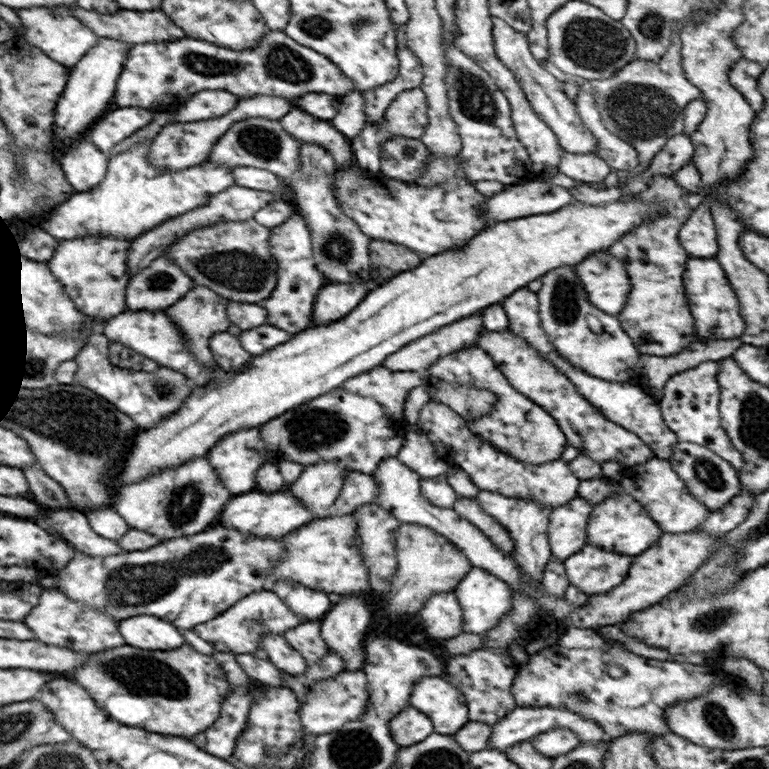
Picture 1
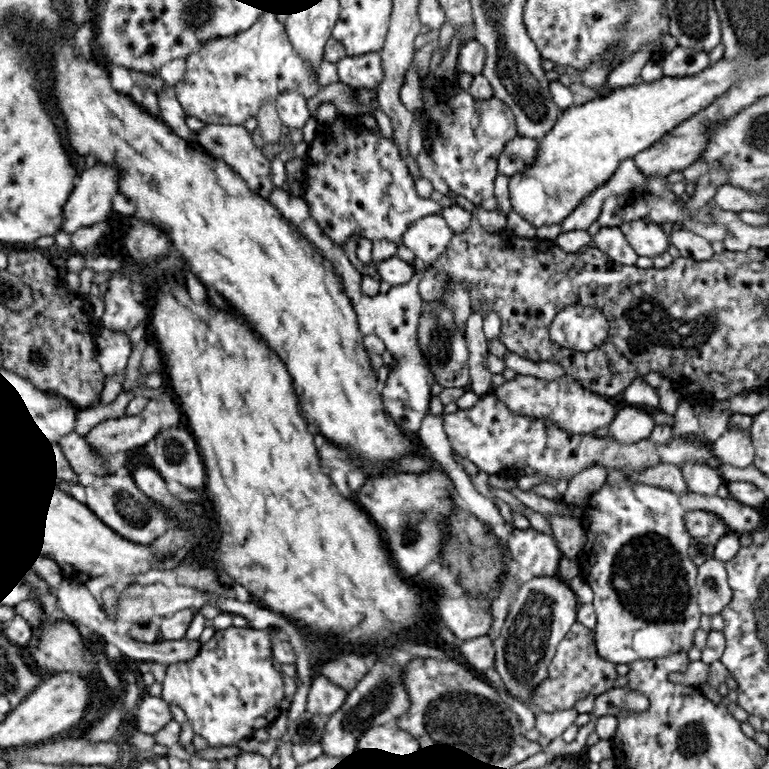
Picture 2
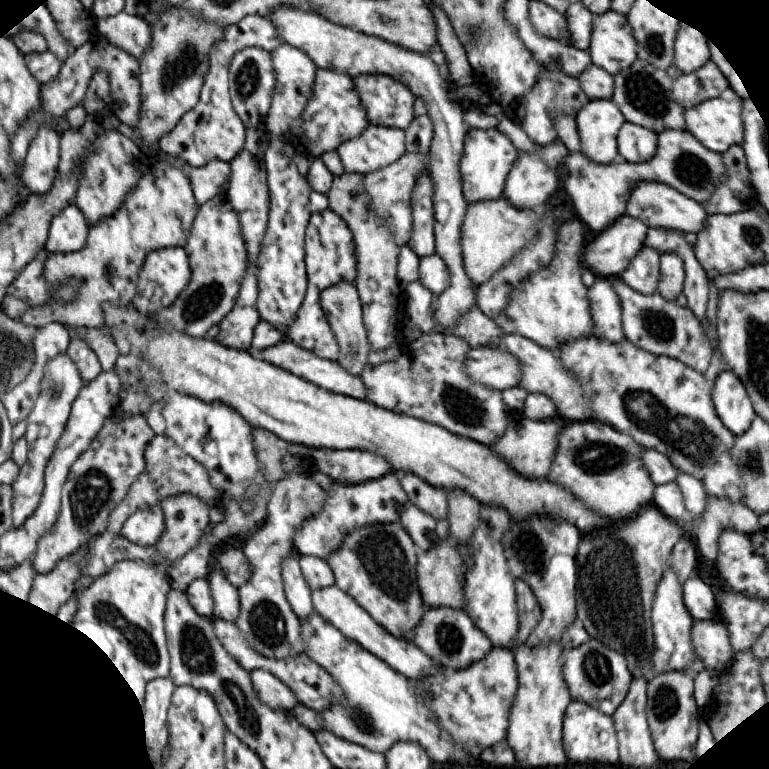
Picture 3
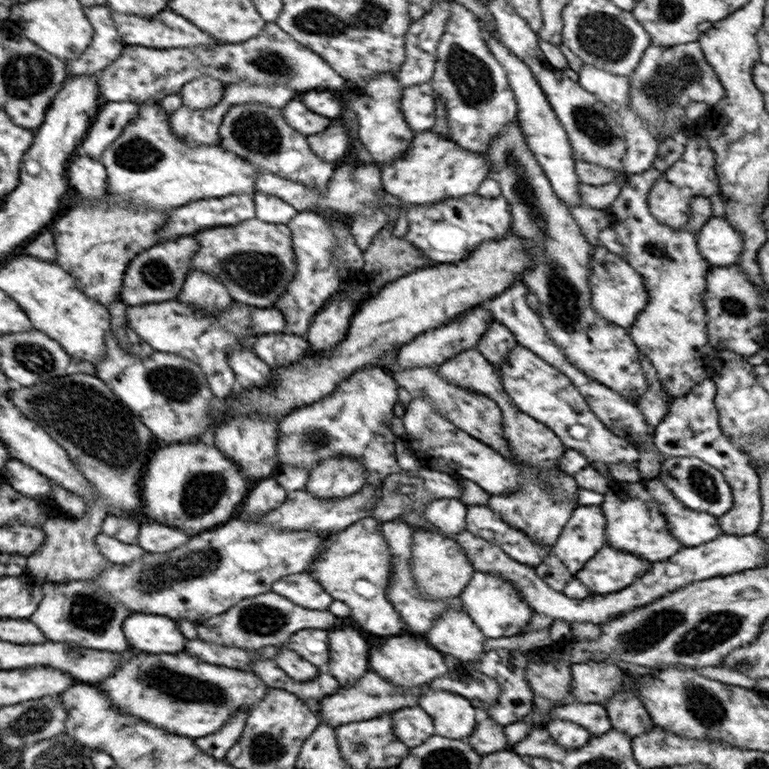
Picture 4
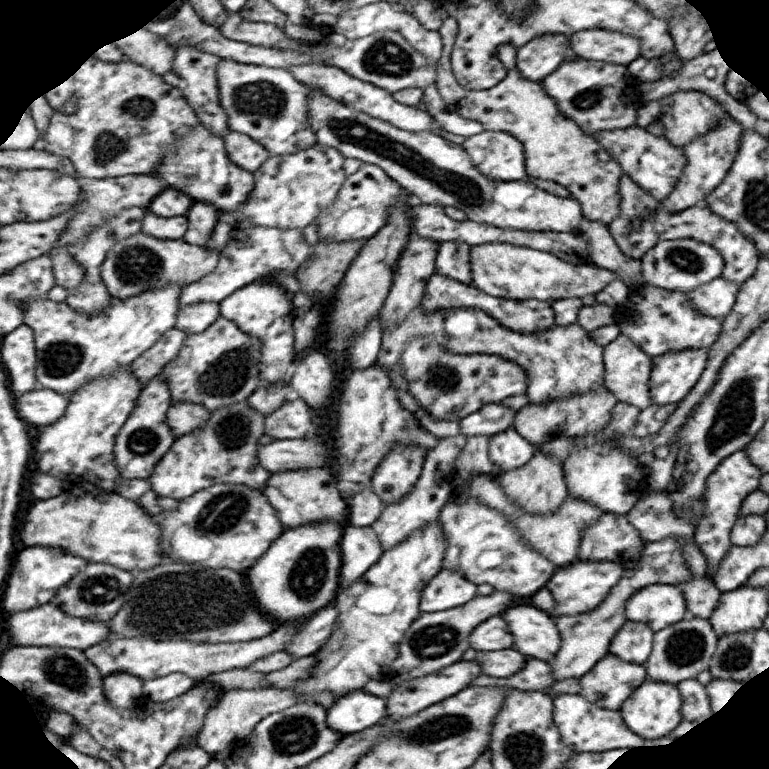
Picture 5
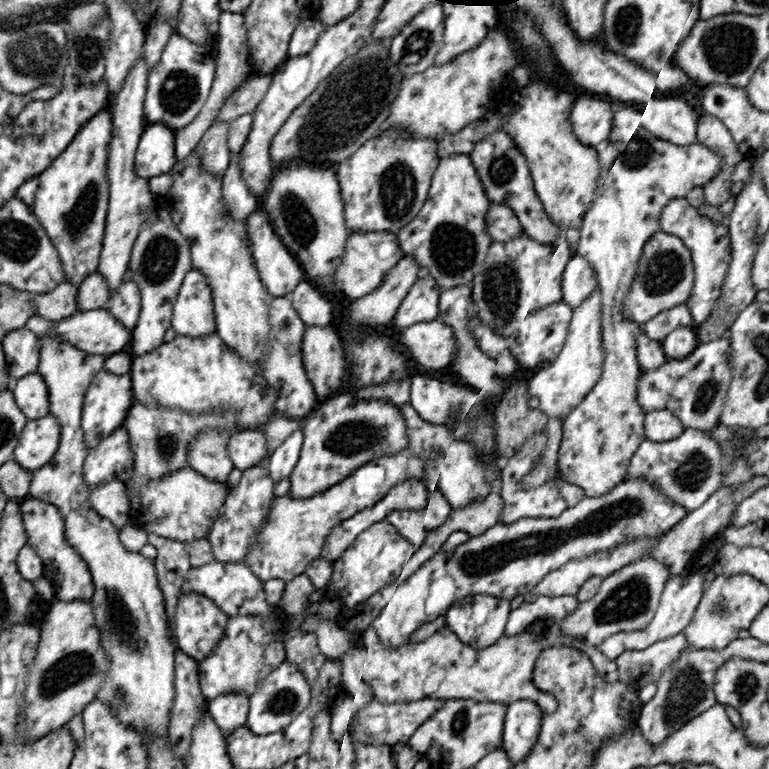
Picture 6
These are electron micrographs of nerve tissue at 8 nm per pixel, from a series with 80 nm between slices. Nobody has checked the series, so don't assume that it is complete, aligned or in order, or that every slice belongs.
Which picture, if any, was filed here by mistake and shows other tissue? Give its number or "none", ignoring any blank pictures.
2

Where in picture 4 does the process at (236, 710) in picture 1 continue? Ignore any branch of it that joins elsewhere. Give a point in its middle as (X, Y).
(217, 745)

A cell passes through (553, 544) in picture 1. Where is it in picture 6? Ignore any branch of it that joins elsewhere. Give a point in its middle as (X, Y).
(234, 589)

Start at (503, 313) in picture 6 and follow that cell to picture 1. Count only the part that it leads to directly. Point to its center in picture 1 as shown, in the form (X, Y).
(233, 258)

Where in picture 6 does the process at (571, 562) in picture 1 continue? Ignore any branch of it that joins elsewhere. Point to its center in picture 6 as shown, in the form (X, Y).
(199, 625)

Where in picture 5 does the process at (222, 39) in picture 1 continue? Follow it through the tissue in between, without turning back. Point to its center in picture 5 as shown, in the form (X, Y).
(8, 195)

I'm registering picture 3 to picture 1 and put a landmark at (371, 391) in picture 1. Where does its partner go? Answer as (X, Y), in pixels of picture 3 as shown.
(399, 388)

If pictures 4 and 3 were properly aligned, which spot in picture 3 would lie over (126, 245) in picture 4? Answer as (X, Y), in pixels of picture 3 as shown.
(444, 685)

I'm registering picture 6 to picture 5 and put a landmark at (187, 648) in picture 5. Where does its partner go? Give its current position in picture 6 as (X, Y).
(318, 71)

